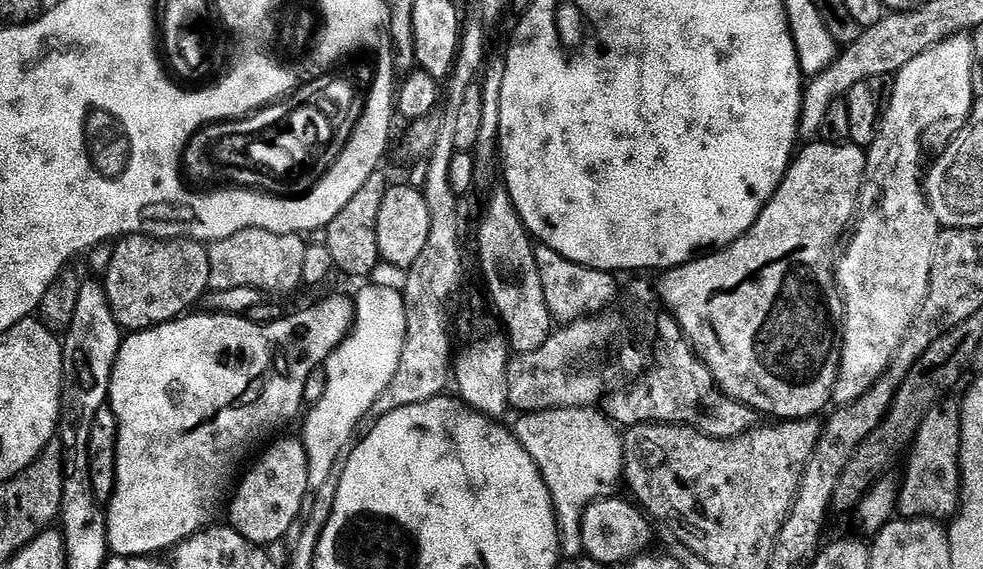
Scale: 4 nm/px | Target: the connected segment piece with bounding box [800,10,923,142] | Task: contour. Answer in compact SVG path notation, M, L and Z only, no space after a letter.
M908 10L884 14L876 25L863 29L860 37L853 44L847 45L847 48L832 63L831 68L825 69L819 76L813 76L807 81L804 88L804 103L800 106L800 134L805 141L812 142L819 137L822 118L826 118L826 110L830 110L830 102L841 99L858 82L863 80L895 77L900 68L906 66L906 62L918 58L918 54L923 53L920 48L912 48L912 44L916 44L916 40L920 40L920 36L916 36L916 32L912 32L912 28L908 28L908 24L912 24L912 15L913 13Z

